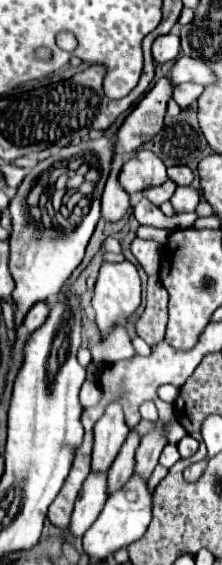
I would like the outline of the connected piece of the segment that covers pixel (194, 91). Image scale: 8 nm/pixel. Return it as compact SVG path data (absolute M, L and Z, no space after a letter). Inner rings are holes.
M182 84L174 90L174 100L178 102L180 108L188 108L192 102L198 100L202 90L204 90L204 86L198 86L198 84Z

